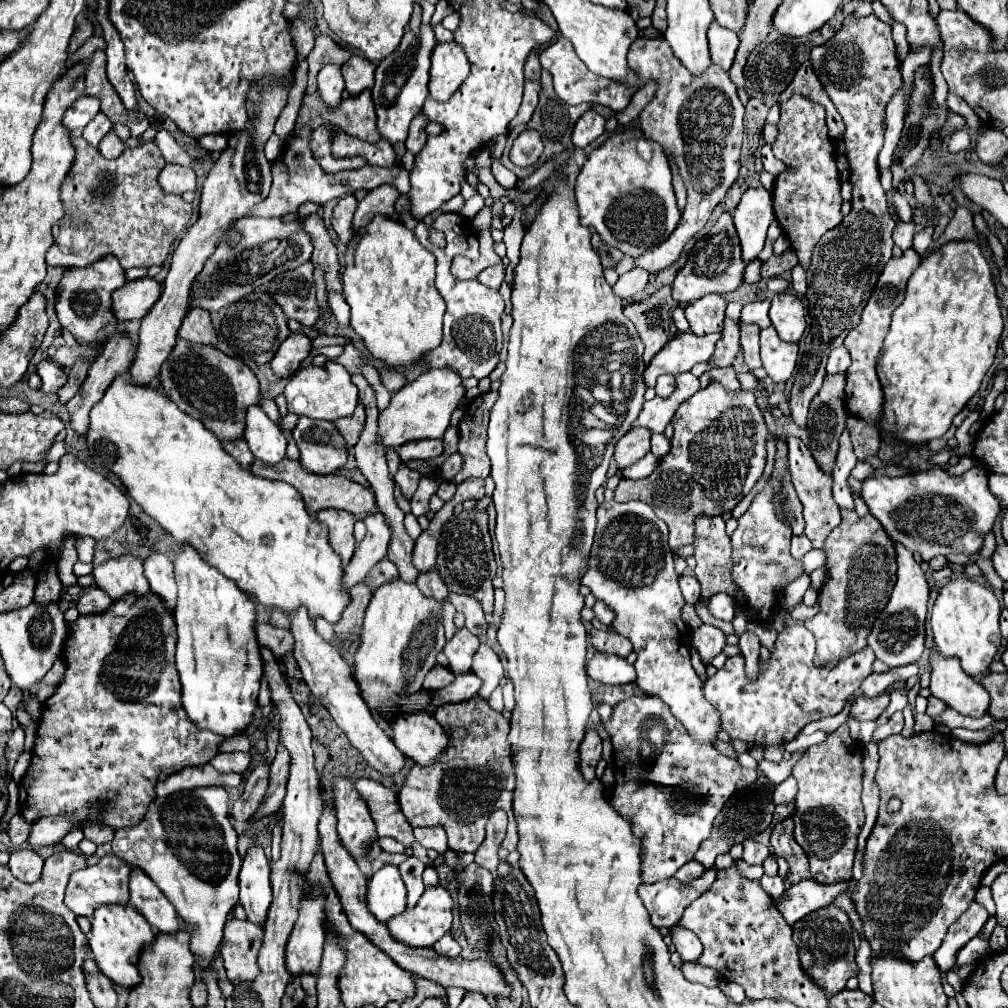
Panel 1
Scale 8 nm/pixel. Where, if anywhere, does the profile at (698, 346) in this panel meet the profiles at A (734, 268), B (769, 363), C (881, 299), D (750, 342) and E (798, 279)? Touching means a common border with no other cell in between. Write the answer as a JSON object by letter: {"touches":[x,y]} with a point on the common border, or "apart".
{"A":"apart","B":"apart","C":"apart","D":"apart","E":"apart"}

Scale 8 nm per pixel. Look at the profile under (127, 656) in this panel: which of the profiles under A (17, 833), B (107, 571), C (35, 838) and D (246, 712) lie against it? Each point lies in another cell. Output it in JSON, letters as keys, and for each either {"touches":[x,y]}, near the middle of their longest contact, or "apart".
{"A":{"touches":[23,818]},"B":{"touches":[133,594]},"C":{"touches":[60,815]},"D":{"touches":[182,704]}}

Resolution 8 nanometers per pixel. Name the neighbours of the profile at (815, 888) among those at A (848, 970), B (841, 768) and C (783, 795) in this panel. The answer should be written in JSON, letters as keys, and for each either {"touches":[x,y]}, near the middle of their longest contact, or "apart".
{"A":{"touches":[811,913]},"B":{"touches":[829,884]},"C":"apart"}

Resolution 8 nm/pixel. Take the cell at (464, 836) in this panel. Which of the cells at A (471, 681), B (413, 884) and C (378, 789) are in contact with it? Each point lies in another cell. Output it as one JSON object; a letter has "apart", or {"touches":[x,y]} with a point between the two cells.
{"A":{"touches":[453,702]},"B":"apart","C":{"touches":[402,811]}}

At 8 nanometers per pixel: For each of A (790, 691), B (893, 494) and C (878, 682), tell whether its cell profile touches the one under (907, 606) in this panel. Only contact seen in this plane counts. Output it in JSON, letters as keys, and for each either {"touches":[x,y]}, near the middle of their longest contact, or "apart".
{"A":{"touches":[872,650]},"B":{"touches":[904,547]},"C":{"touches":[903,666]}}

